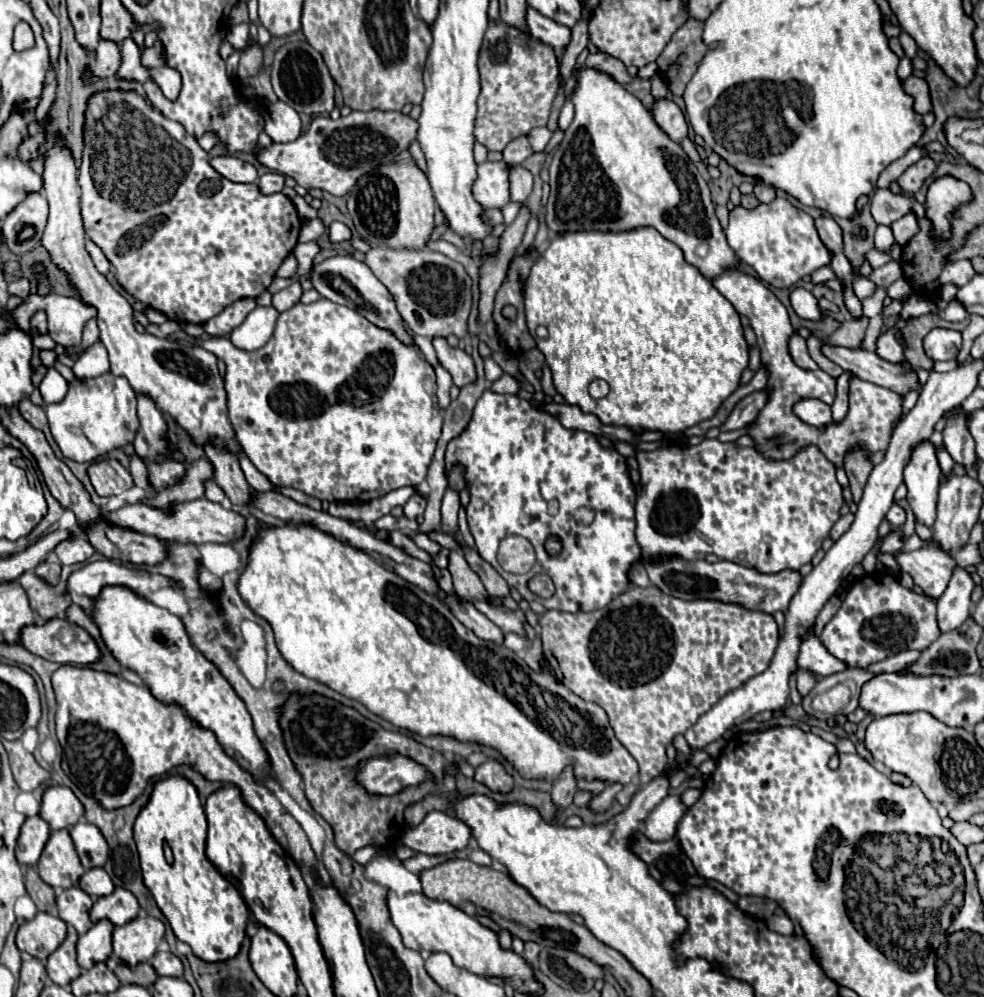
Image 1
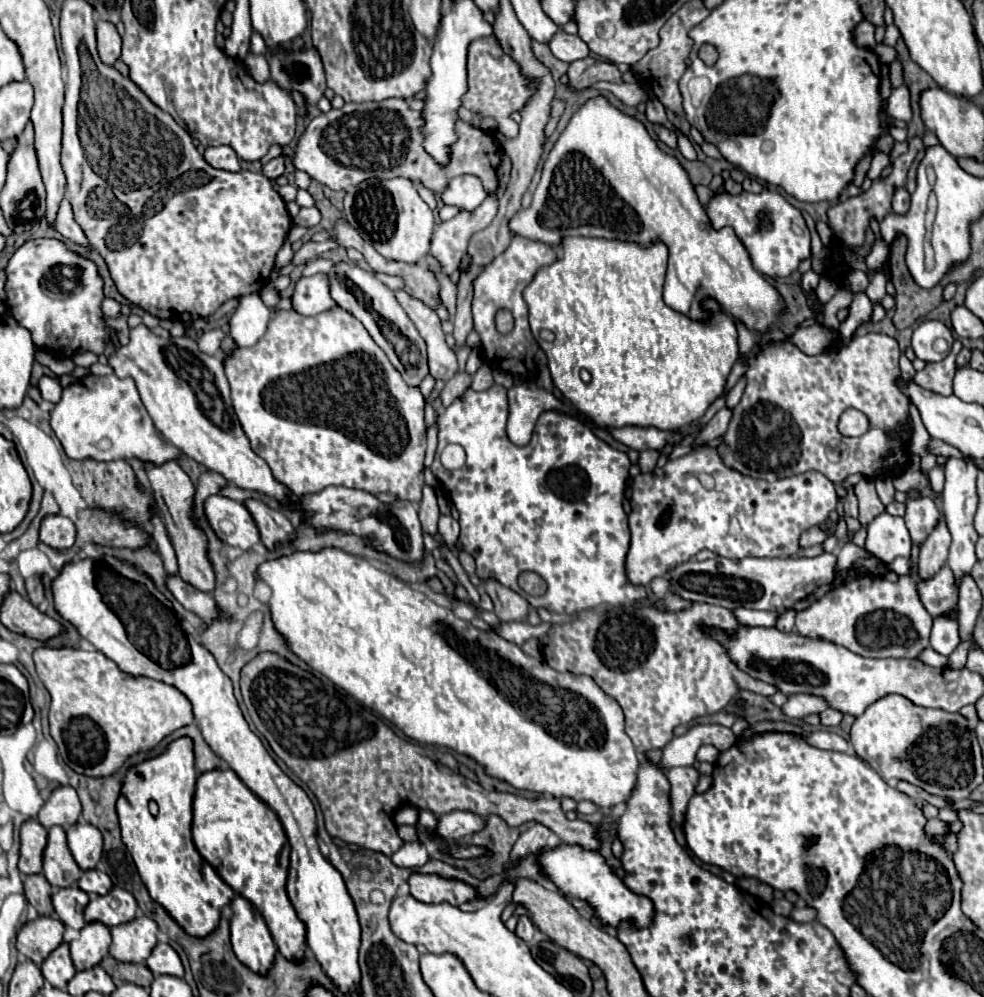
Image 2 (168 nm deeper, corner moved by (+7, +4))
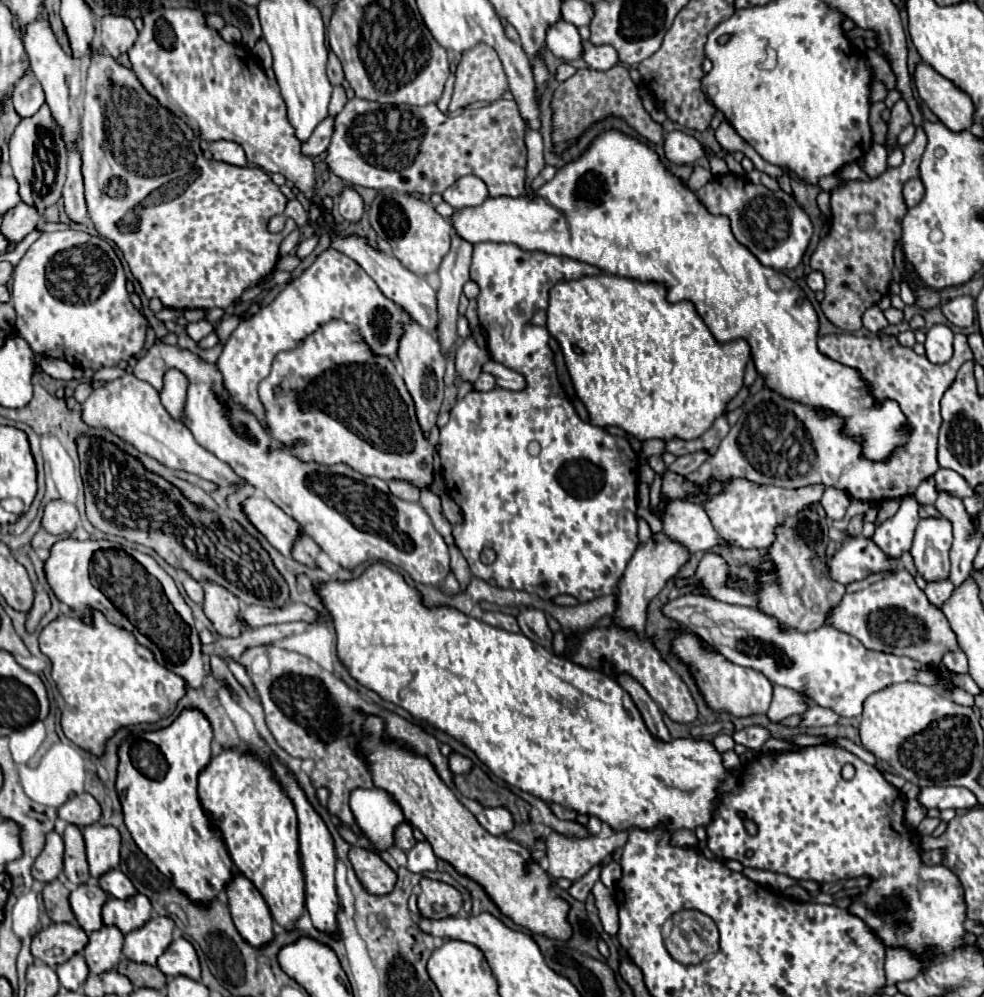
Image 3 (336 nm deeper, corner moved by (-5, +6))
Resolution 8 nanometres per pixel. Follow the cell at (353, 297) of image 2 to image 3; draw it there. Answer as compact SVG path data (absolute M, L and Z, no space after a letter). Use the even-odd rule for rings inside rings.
M411 322L405 326L401 344L399 344L399 358L397 368L401 370L401 376L405 380L405 386L415 402L417 420L421 426L421 432L425 438L429 438L431 428L435 426L441 400L443 400L443 374L445 374L445 358L441 354L441 348L437 344L437 338L429 332L425 332L417 322ZM431 370L431 372L429 372Z

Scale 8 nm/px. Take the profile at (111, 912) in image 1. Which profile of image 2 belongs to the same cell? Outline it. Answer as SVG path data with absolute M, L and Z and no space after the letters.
M113 888L105 896L95 896L85 908L87 922L103 922L105 926L117 926L133 920L137 914L137 900L133 910L133 894L123 888Z

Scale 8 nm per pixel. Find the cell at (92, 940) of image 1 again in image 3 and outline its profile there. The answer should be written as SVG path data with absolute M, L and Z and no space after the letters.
M103 926L89 934L89 944L81 952L93 974L103 974L119 964L123 948L123 934L115 926Z

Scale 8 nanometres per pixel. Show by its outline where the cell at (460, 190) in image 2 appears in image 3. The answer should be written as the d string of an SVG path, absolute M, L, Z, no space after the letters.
M463 176L453 186L449 186L441 196L453 208L461 208L461 206L479 206L489 196L489 192L481 178Z

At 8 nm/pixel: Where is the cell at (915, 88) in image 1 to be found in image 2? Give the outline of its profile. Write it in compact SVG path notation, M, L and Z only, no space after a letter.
M901 84L899 88L895 88L889 96L889 104L887 104L887 114L895 120L905 120L909 122L913 118L913 110L911 110L911 100L909 100L909 88L905 84Z

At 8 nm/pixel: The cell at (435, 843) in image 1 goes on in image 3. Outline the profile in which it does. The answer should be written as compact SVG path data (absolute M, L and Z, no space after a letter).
M499 806L499 808L483 808L477 814L477 820L493 836L503 836L503 834L507 834L507 832L513 830L513 822L511 822L513 816L503 806Z

